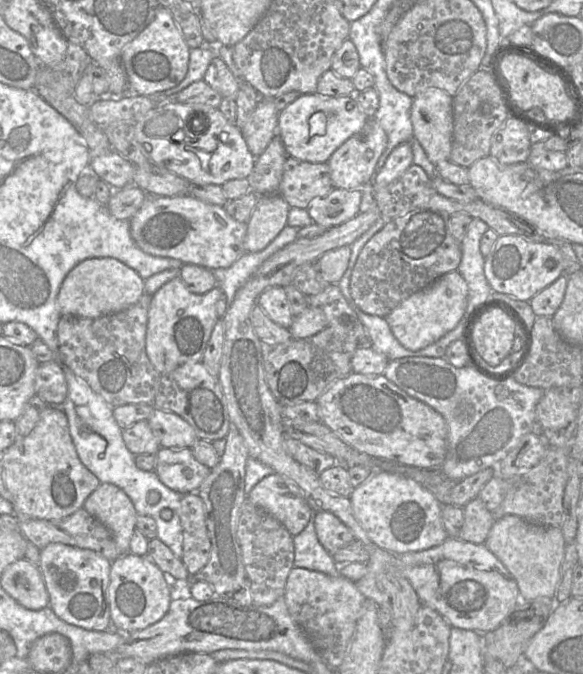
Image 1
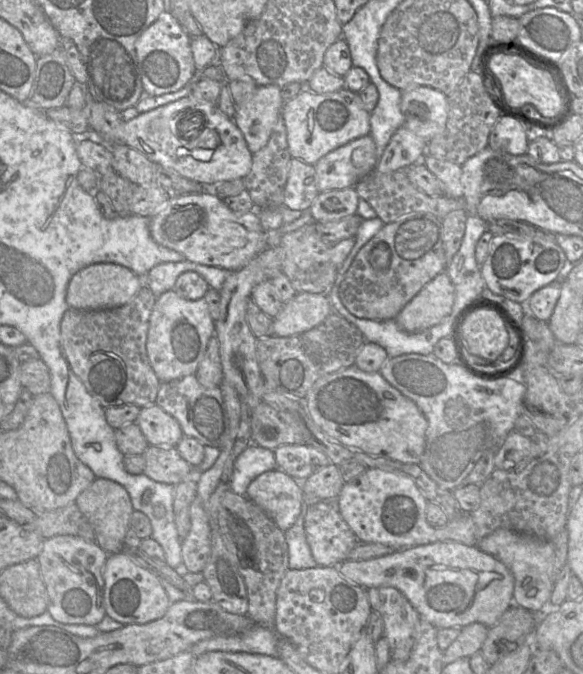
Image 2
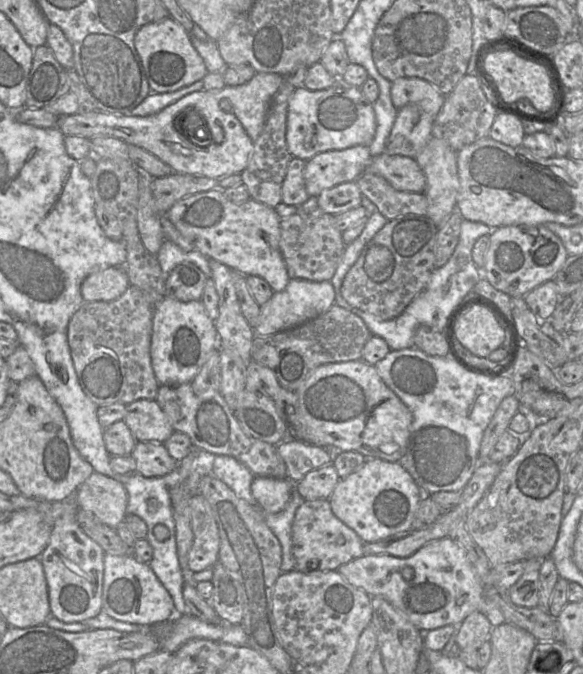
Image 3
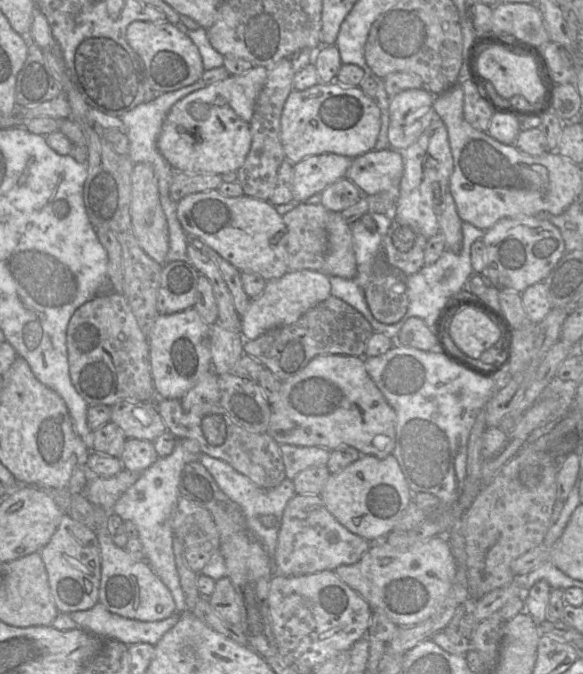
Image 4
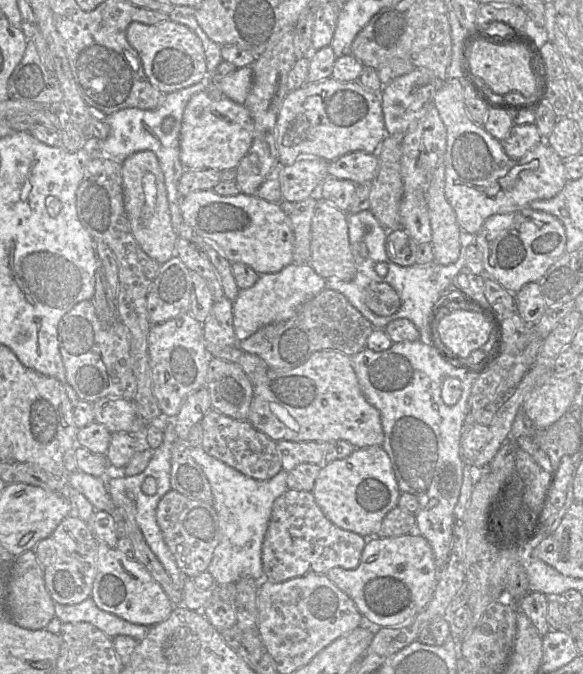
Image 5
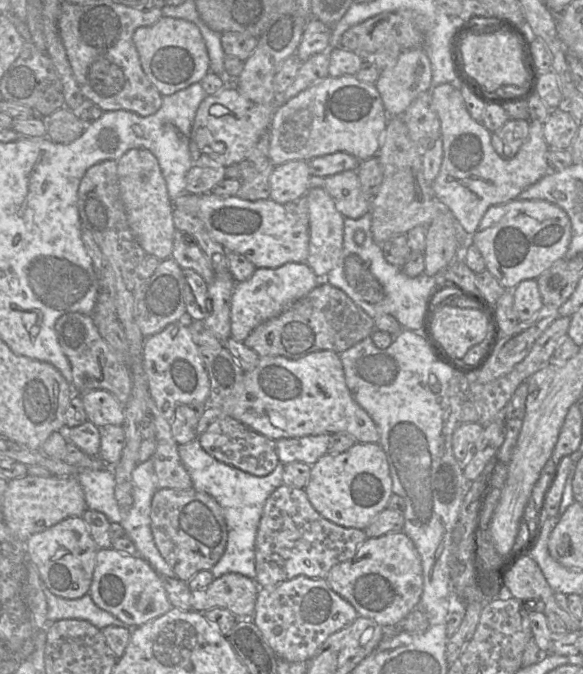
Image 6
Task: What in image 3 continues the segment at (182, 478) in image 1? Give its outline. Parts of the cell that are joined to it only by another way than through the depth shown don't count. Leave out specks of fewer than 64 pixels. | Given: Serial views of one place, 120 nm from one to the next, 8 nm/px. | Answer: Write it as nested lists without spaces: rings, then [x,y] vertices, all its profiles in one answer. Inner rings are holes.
[[[137,442],[130,455],[136,463],[135,472],[147,478],[165,476],[178,466],[164,443]]]

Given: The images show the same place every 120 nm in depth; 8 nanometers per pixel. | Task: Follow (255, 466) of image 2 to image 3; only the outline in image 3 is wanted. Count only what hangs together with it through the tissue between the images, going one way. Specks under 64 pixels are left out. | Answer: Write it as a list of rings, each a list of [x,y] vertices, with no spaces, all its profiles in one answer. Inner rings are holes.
[[[216,455],[212,474],[220,481],[225,483],[239,498],[244,499],[251,505],[257,505],[251,493],[251,483],[255,478],[251,471],[232,456]]]

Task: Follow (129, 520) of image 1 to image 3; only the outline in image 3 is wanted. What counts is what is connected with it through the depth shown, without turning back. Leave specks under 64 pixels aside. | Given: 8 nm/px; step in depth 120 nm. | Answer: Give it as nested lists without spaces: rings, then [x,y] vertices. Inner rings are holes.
[[[93,472],[77,489],[79,509],[91,512],[101,523],[115,529],[127,512],[124,485],[112,477]]]

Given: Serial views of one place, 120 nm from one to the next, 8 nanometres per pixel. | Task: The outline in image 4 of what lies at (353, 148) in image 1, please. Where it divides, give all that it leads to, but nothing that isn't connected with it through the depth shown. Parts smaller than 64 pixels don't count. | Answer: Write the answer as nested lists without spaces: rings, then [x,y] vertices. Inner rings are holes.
[[[326,153],[304,158],[293,166],[293,200],[304,202],[326,187],[345,178],[353,158]]]

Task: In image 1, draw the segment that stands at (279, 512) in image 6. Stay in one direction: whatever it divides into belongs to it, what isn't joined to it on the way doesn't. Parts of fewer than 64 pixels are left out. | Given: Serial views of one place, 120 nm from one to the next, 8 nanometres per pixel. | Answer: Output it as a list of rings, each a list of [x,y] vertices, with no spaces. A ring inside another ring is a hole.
[[[316,512],[314,526],[319,542],[331,555],[354,540],[350,529],[331,512]]]

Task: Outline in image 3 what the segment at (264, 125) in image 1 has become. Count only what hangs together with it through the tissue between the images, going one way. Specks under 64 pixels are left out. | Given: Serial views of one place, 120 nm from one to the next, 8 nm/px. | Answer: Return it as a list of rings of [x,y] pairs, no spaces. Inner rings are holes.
[[[256,72],[247,83],[239,86],[225,85],[220,99],[228,99],[233,113],[254,142],[261,134],[272,98],[284,77],[275,73]]]

